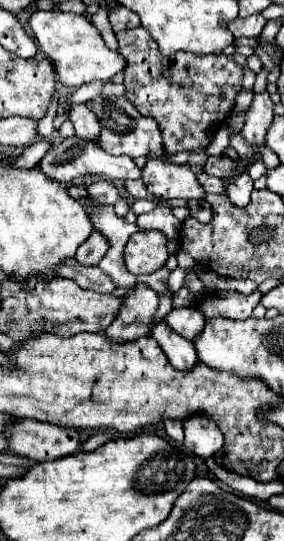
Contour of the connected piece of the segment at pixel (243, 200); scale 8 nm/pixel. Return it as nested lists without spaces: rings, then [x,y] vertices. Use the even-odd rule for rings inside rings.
[[[244,172],[244,174],[240,174],[238,178],[234,178],[232,182],[230,182],[230,202],[234,204],[234,206],[248,206],[248,202],[250,202],[250,194],[252,194],[252,190],[254,190],[254,186],[252,186],[254,182],[252,182],[252,178],[248,176],[248,172]]]

